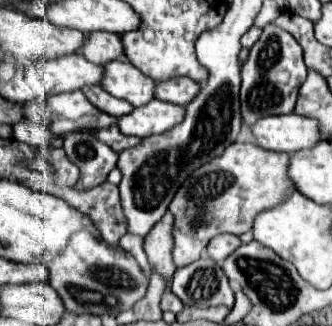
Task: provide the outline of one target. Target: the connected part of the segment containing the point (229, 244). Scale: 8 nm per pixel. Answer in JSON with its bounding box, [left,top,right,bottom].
[207,234,241,262]

